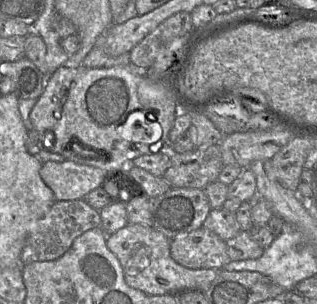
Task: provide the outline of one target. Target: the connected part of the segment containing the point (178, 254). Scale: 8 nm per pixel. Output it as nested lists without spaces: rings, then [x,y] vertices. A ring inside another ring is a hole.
[[[204,226],[171,240],[170,253],[176,263],[189,269],[221,270],[231,262],[226,242]]]

